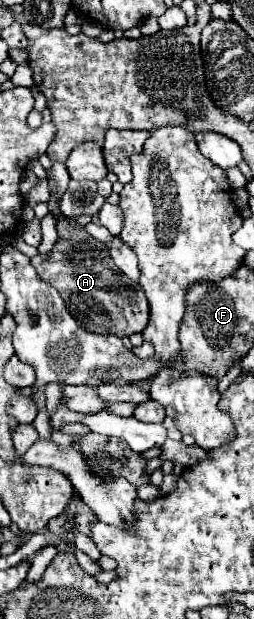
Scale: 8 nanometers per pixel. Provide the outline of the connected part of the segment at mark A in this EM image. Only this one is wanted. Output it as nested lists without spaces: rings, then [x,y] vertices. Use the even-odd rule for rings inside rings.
[[[76,219],[56,221],[58,241],[48,255],[34,255],[30,261],[40,279],[50,283],[64,299],[74,319],[92,333],[130,337],[148,323],[148,301],[138,283],[130,281],[108,255],[108,247],[96,241]]]

